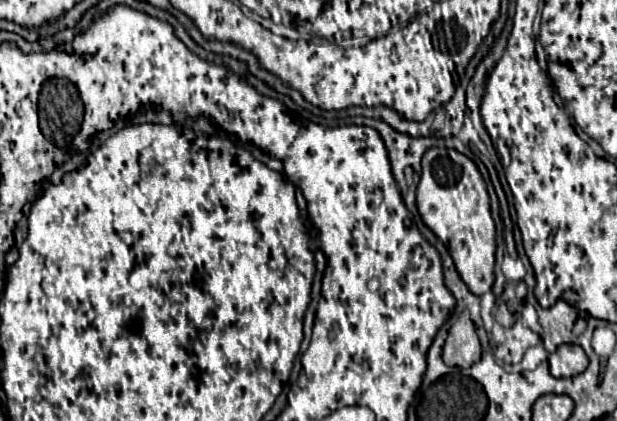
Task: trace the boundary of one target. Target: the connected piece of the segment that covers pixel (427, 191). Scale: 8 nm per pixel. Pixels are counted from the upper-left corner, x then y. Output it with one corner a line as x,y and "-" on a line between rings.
431,147
421,161
421,181
417,185
417,209
425,225
447,245
455,267
461,279
473,293
487,293
493,285
493,267
495,267
495,223
491,214
487,185
477,169
477,165
463,153
449,147

